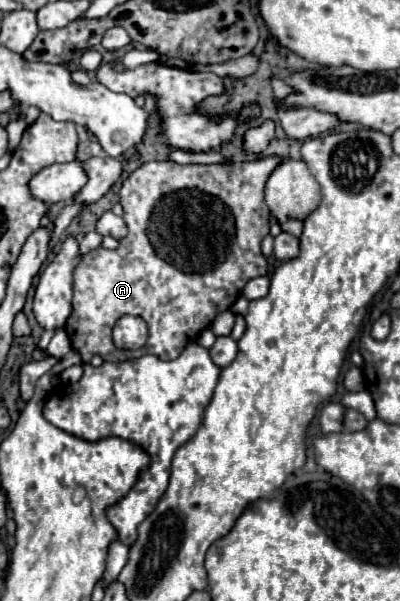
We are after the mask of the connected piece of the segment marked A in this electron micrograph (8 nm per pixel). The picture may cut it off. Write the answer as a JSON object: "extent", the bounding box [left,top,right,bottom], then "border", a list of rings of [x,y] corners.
{"extent":[65,156,281,362],"border":[[[281,156],[215,166],[181,166],[165,160],[145,162],[129,174],[119,190],[125,210],[123,220],[129,228],[127,238],[123,238],[115,250],[91,250],[75,268],[73,312],[65,330],[83,362],[89,362],[95,354],[103,360],[117,362],[119,350],[113,344],[111,332],[115,322],[127,314],[143,318],[149,328],[145,348],[135,354],[155,354],[161,360],[173,360],[213,322],[219,310],[227,310],[239,298],[239,288],[243,288],[245,282],[267,274],[267,260],[261,254],[261,240],[269,234],[269,208],[263,200],[263,186],[281,162]]]}

